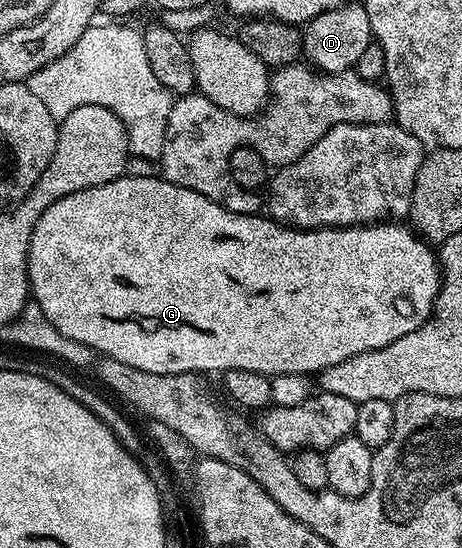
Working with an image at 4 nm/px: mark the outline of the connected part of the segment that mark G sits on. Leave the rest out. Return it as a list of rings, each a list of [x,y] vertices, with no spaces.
[[[123,175],[111,182],[64,195],[42,215],[32,231],[27,253],[27,275],[33,304],[44,311],[48,323],[76,339],[76,343],[87,345],[103,358],[128,363],[139,371],[152,371],[152,375],[173,373],[214,373],[228,369],[243,369],[273,375],[276,373],[301,373],[317,375],[323,369],[344,363],[361,353],[380,347],[388,347],[400,335],[416,331],[430,317],[434,300],[442,290],[440,257],[432,250],[431,242],[421,238],[406,223],[375,223],[372,225],[344,225],[332,229],[292,229],[279,225],[269,216],[249,217],[249,212],[233,213],[220,203],[212,203],[204,195],[188,187],[180,187],[161,175],[132,177]]]

